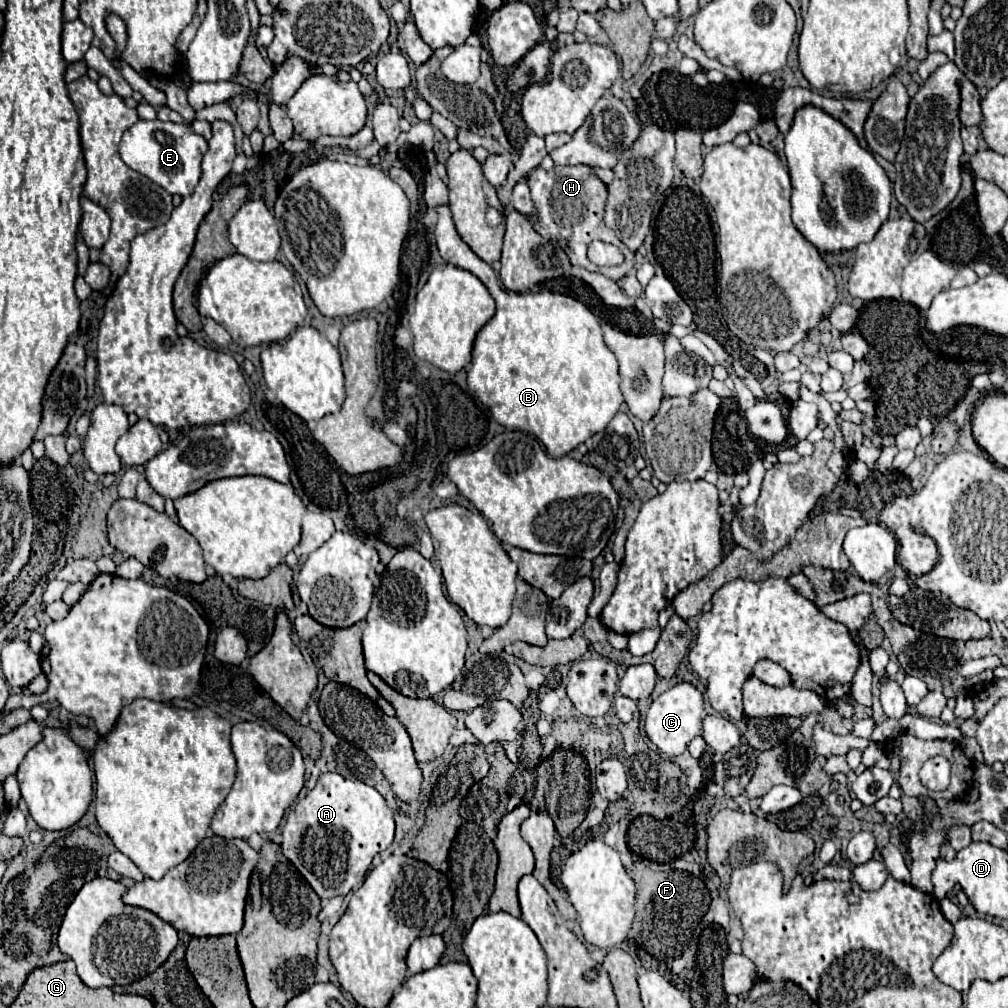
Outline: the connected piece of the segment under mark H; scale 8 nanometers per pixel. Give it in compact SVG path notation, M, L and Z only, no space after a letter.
M555 164L551 170L545 170L545 168L539 166L533 172L529 172L527 184L531 188L531 200L533 200L533 206L537 210L535 218L531 218L533 228L553 244L559 244L559 240L565 240L567 242L565 252L567 252L573 266L583 266L589 272L603 274L605 270L591 264L589 258L587 258L589 242L601 240L601 242L611 242L611 244L619 246L621 252L625 254L625 262L621 266L611 268L611 280L621 280L635 268L635 264L637 264L635 252L629 250L615 236L615 232L609 230L603 222L605 202L607 202L607 186L593 174L591 166L587 166L587 164L579 164L579 166L559 166L559 164Z

